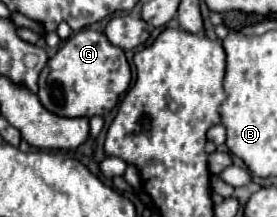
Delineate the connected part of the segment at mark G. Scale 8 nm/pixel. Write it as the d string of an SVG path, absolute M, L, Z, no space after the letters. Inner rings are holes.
M80 30L62 42L58 52L48 60L48 64L40 72L38 98L44 108L58 116L104 116L118 104L118 98L128 90L130 78L132 72L124 50L114 46L98 30Z

